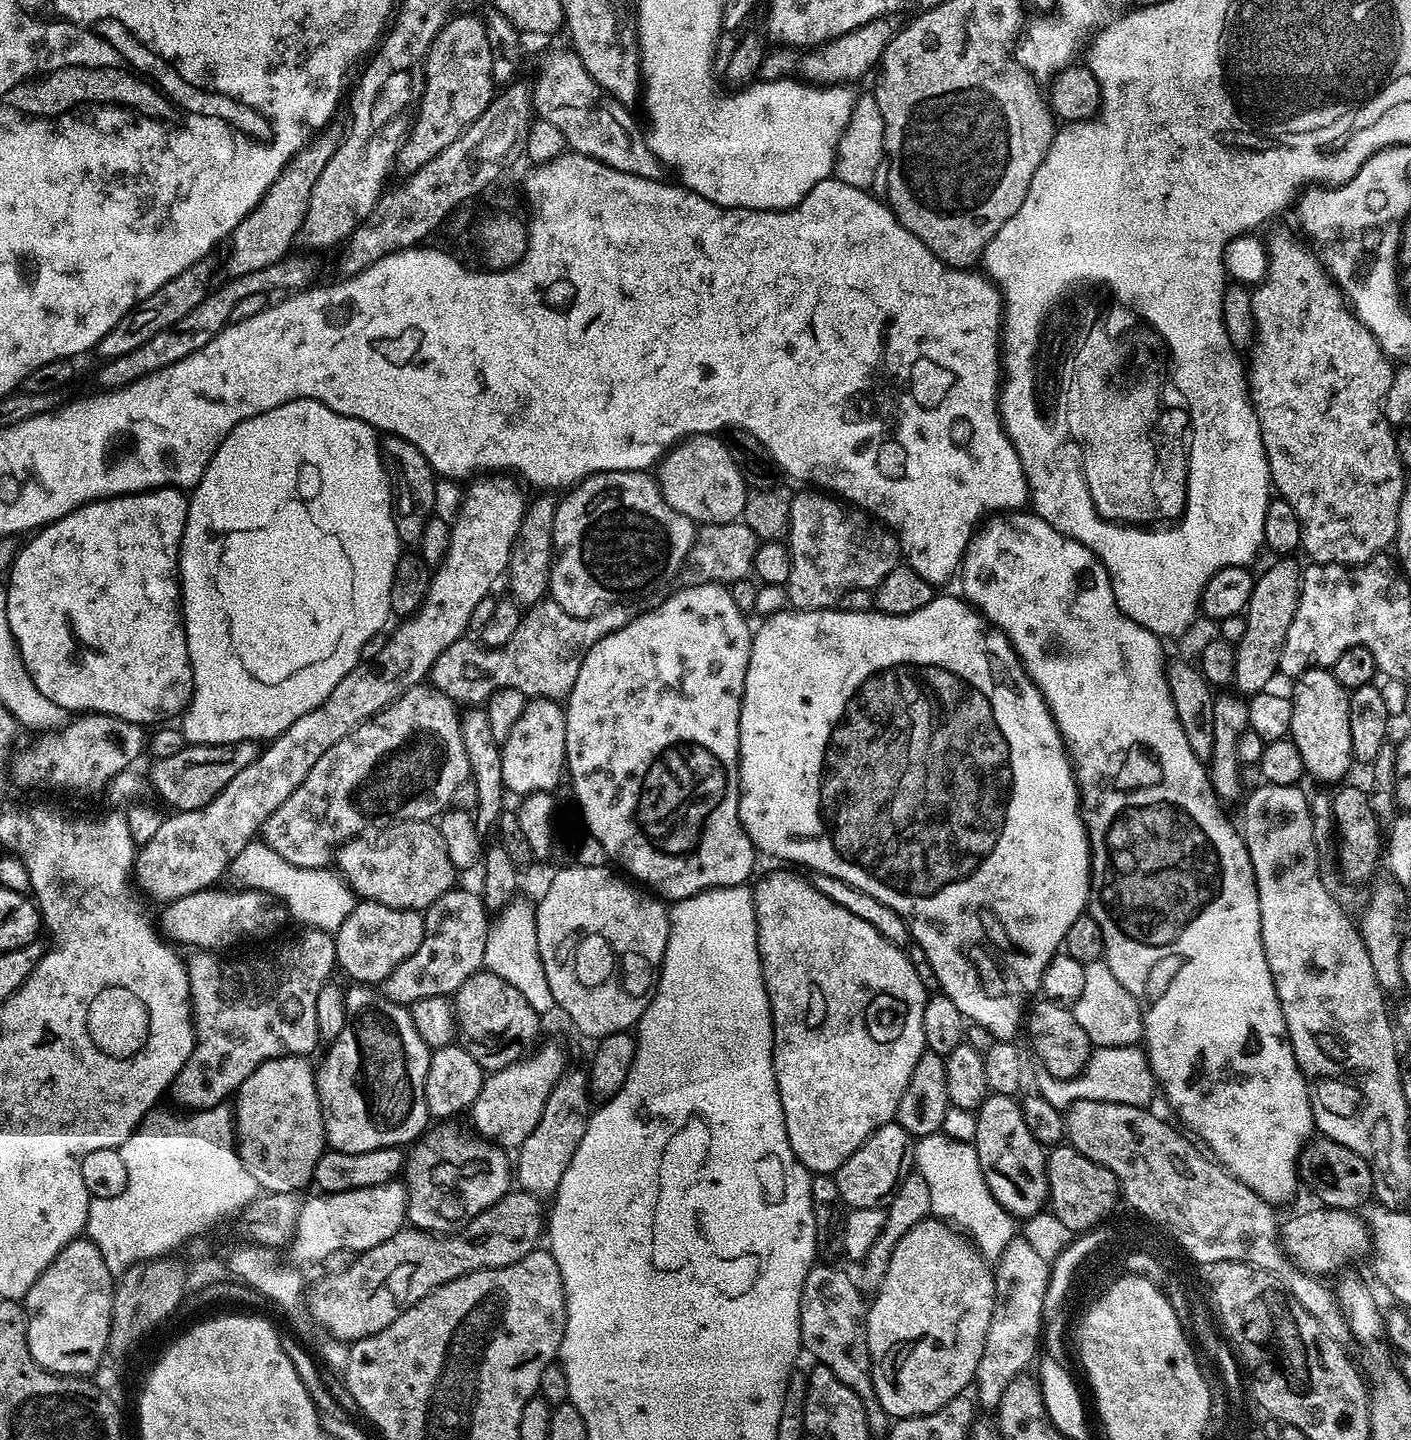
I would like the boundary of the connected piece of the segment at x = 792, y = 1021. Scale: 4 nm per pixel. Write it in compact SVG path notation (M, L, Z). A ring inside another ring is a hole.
M768 872L752 888L752 909L756 915L756 941L760 965L764 971L764 985L772 1011L772 1061L778 1094L782 1102L782 1110L786 1118L786 1134L794 1154L804 1167L812 1174L834 1174L858 1150L858 1146L866 1143L883 1124L895 1121L896 1111L902 1102L902 1094L906 1094L906 1085L910 1082L910 1074L914 1074L914 1066L918 1066L918 1058L926 1050L924 1031L922 1030L922 1014L929 998L924 991L922 978L918 978L918 970L910 962L907 951L894 946L870 922L862 922L855 914L850 914L838 902L830 902L826 894L822 894L811 879L799 876L796 872Z

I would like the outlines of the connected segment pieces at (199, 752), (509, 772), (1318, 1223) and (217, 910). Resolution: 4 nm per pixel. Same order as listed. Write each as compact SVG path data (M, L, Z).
M239 740L233 744L193 744L178 750L170 758L155 761L152 768L152 784L156 792L169 804L169 809L189 812L206 806L235 778L241 770L246 770L258 755L256 740Z
M532 698L502 742L502 782L505 789L525 797L531 792L552 792L566 776L566 718L557 701Z
M1315 1206L1309 1212L1300 1212L1288 1221L1281 1223L1278 1228L1278 1241L1285 1256L1296 1265L1297 1270L1306 1276L1317 1278L1327 1277L1327 1272L1332 1272L1340 1267L1351 1256L1360 1256L1369 1251L1369 1233L1366 1225L1360 1220L1355 1211L1346 1208L1325 1208Z
M216 886L204 888L201 892L167 901L163 905L164 913L160 916L160 924L158 923L159 931L173 945L192 944L200 936L199 930L196 929L196 920L200 920L201 926L205 928L204 936L208 939L207 947L212 950L224 950L220 948L230 947L235 940L240 940L243 936L268 936L275 928L289 923L287 908L268 892L219 892L218 889Z

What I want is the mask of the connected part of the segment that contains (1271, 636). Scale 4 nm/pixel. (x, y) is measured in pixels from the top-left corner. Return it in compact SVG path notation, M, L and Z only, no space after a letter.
M1276 558L1272 565L1256 576L1256 585L1250 594L1250 602L1246 609L1246 635L1242 642L1234 645L1234 688L1240 694L1255 694L1269 687L1272 675L1280 672L1282 646L1290 634L1290 622L1294 622L1294 614L1300 601L1301 565L1296 565L1292 558Z

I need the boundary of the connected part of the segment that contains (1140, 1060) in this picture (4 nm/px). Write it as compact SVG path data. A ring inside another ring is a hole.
M1139 1045L1096 1048L1087 1066L1070 1080L1057 1080L1048 1073L1041 1073L1037 1088L1052 1106L1066 1110L1074 1101L1110 1101L1115 1104L1147 1107L1156 1095L1158 1085L1149 1066L1147 1053Z

